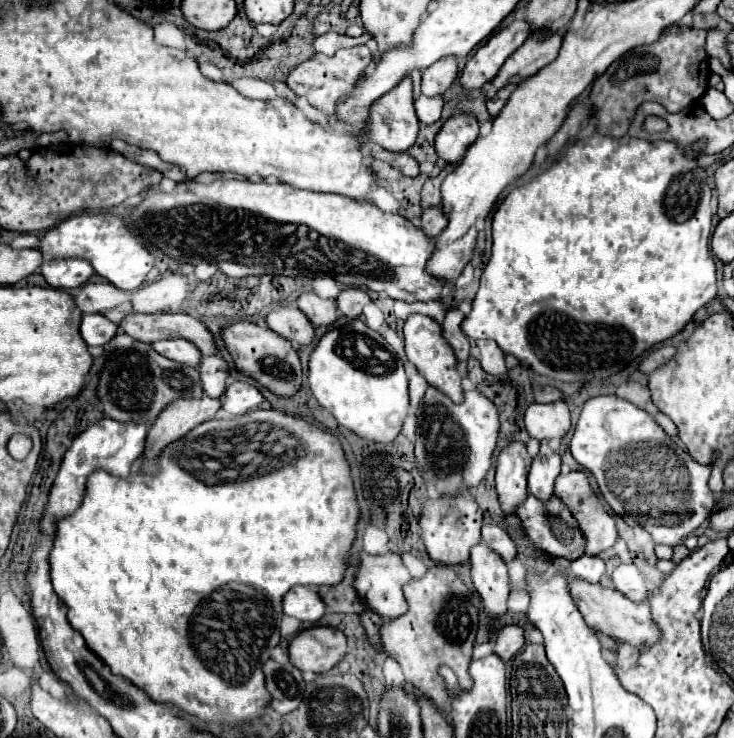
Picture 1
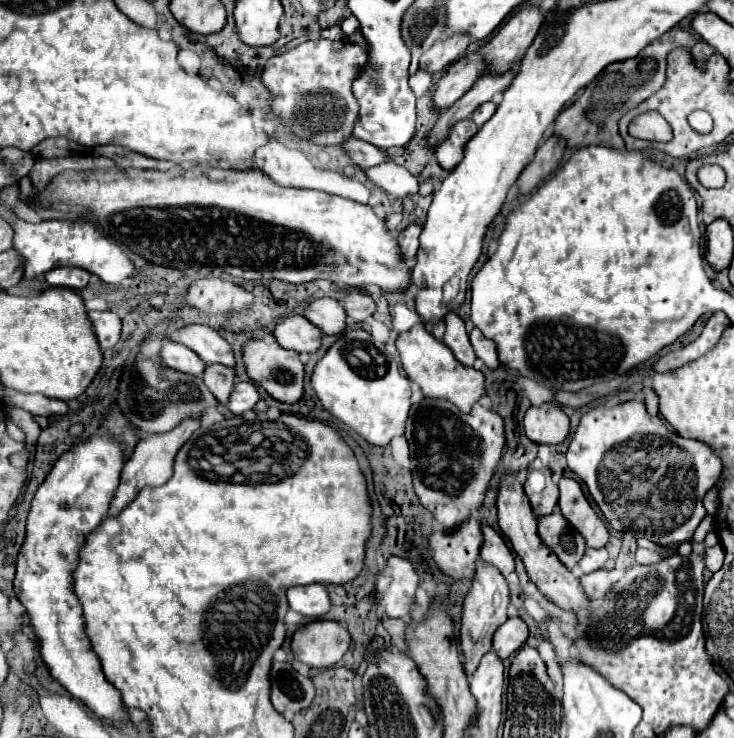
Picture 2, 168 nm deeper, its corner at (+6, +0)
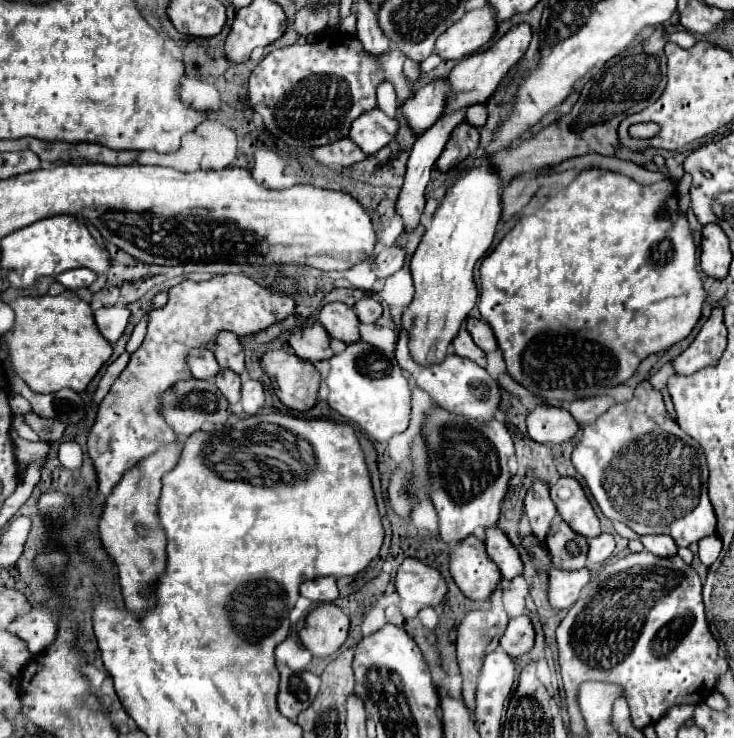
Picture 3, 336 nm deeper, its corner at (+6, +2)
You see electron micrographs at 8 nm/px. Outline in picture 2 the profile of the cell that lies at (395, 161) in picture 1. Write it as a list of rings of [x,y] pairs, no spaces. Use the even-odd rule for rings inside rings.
[[[347,140],[343,144],[343,152],[359,166],[359,168],[369,168],[369,166],[377,166],[381,162],[387,160],[387,154],[367,142],[361,142],[361,140]]]

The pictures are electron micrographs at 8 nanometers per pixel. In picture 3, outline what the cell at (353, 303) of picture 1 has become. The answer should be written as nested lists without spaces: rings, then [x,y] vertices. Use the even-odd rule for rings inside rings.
[[[371,296],[357,300],[353,310],[361,322],[375,322],[381,316],[381,304]]]

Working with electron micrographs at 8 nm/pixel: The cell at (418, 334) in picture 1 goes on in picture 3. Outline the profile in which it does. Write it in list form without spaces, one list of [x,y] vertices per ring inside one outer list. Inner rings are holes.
[[[401,330],[401,334],[399,334],[395,358],[397,358],[399,366],[415,378],[417,386],[433,398],[433,402],[437,406],[441,406],[449,412],[461,414],[461,416],[471,416],[473,420],[479,420],[479,422],[493,418],[493,412],[499,406],[501,396],[499,396],[499,384],[487,374],[485,368],[473,364],[467,358],[455,356],[455,354],[453,356],[447,354],[441,364],[431,364],[431,366],[415,364],[415,360],[411,358],[411,352],[409,352],[409,336],[405,330]]]

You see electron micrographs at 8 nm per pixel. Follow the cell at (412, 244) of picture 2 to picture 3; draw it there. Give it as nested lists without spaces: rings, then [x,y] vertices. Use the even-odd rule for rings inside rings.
[[[393,244],[389,248],[379,250],[379,254],[375,256],[375,264],[371,268],[379,278],[387,278],[397,270],[401,270],[403,264],[405,264],[405,248]]]

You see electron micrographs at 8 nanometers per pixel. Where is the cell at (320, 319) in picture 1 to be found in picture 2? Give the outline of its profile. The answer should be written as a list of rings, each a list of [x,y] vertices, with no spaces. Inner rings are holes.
[[[317,298],[309,302],[309,306],[305,308],[305,318],[313,322],[317,328],[321,328],[323,334],[331,334],[331,336],[343,334],[347,326],[345,324],[347,314],[341,302],[335,298]]]

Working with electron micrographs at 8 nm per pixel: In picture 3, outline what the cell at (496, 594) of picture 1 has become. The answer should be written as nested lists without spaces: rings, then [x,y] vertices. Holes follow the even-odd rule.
[[[499,586],[495,588],[493,596],[487,600],[487,608],[467,612],[457,628],[457,660],[459,660],[459,668],[463,676],[463,700],[471,712],[475,708],[475,686],[477,686],[479,670],[483,666],[483,658],[499,646],[499,638],[505,632],[507,622],[509,618],[503,608],[503,588]]]

